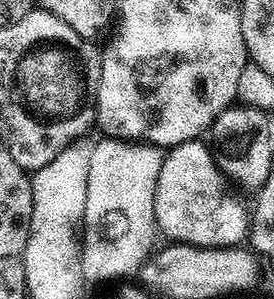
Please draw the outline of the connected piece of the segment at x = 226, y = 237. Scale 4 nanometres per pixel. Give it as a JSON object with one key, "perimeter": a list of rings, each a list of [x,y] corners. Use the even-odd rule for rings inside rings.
{"perimeter":[[[185,141],[163,156],[160,179],[156,179],[154,220],[161,236],[163,233],[174,243],[209,249],[241,246],[250,232],[251,210],[233,193],[231,182],[218,166],[215,150],[204,142]]]}

